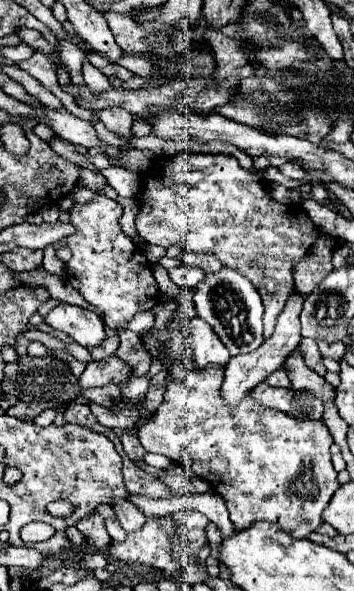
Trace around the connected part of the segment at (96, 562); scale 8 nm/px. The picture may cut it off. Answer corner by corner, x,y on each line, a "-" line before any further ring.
78,552
76,558
80,558
86,568
106,568
106,564
110,562
108,556
104,556
104,554
92,554
92,552
84,552
82,556

